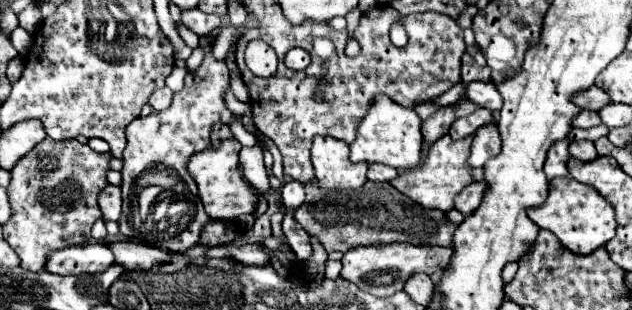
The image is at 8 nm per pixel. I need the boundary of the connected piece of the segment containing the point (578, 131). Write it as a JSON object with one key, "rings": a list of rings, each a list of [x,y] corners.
{"rings":[[[600,124],[599,126],[592,127],[590,129],[582,129],[582,128],[573,128],[570,132],[570,138],[575,141],[579,140],[591,140],[595,141],[600,137],[608,135],[609,128]]]}

